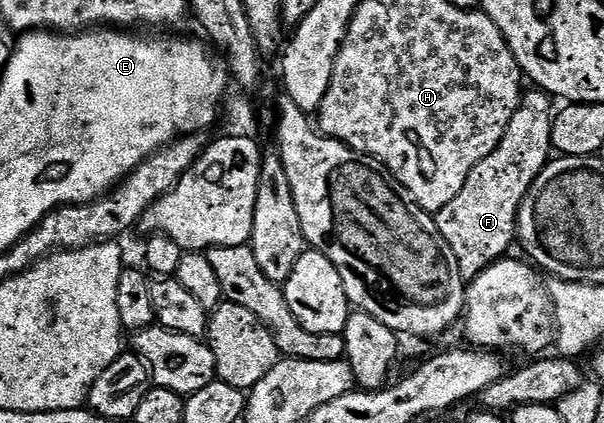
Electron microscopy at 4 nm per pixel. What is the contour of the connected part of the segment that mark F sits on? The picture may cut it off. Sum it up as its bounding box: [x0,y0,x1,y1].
[434,91,552,282]

